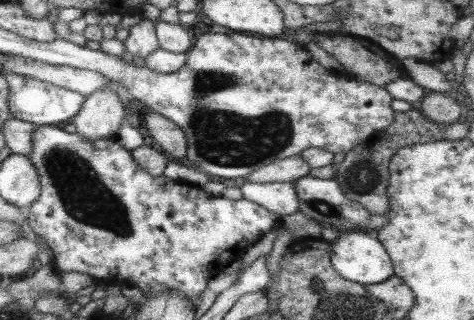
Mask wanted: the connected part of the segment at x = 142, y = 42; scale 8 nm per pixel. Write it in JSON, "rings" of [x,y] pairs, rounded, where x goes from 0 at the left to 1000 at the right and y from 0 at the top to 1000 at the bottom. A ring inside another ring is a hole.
{"rings":[[[300,53],[297,72],[278,63],[272,116],[259,131],[264,156],[281,181],[293,178],[308,188],[319,166],[335,153],[333,122],[327,103],[327,72]]]}

